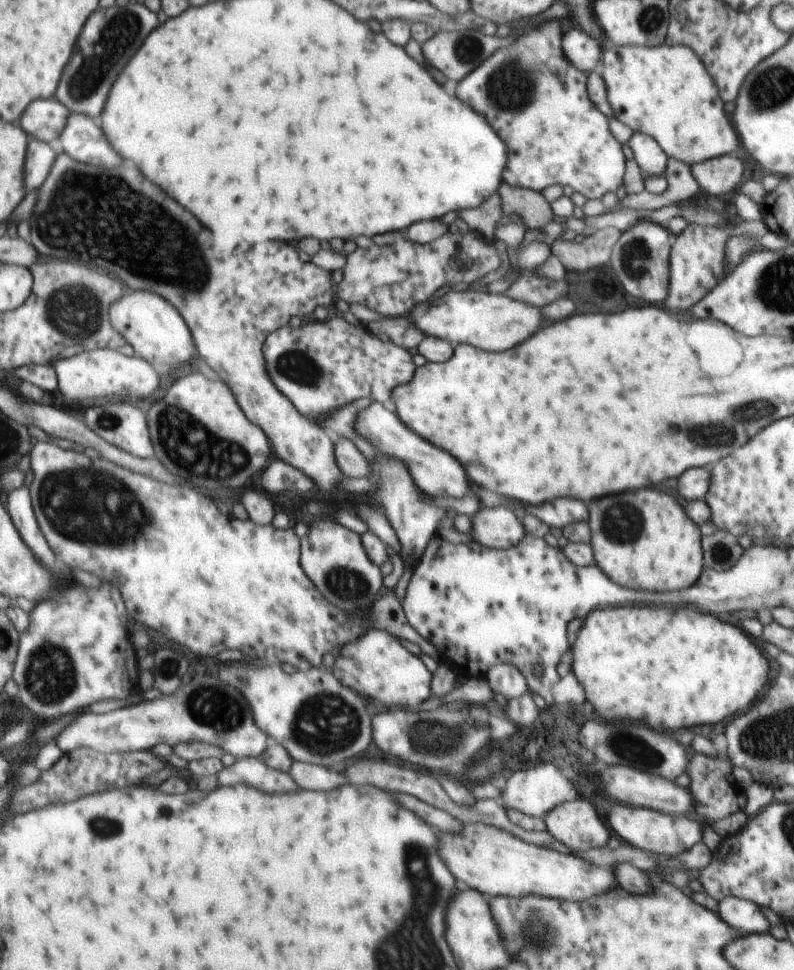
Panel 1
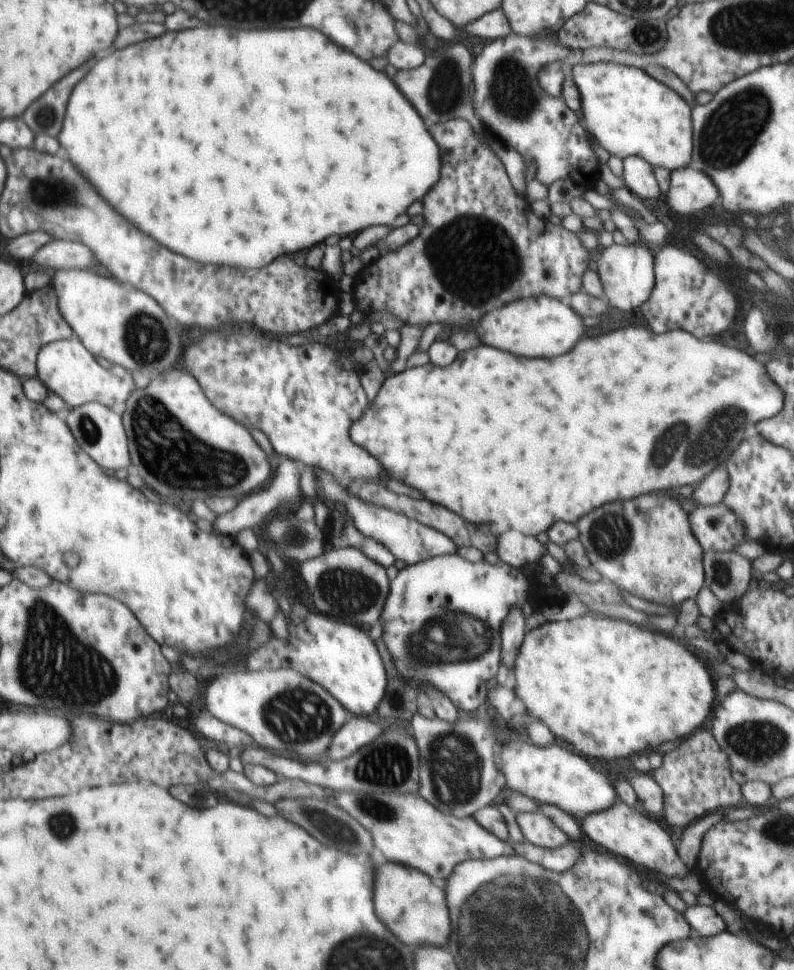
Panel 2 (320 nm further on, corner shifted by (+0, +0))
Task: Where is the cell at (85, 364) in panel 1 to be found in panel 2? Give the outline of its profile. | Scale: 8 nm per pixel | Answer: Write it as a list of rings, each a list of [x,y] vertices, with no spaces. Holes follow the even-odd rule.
[[[76,335],[44,345],[38,354],[38,378],[50,393],[61,396],[66,404],[79,407],[84,403],[96,401],[116,412],[120,404],[128,400],[130,392],[136,388],[131,371],[120,365],[106,363],[96,358],[80,342]]]

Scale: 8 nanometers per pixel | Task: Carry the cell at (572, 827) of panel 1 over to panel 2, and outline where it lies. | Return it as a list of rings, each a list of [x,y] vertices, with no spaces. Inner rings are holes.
[[[516,813],[516,822],[524,838],[542,848],[556,848],[569,840],[566,833],[544,813]]]

